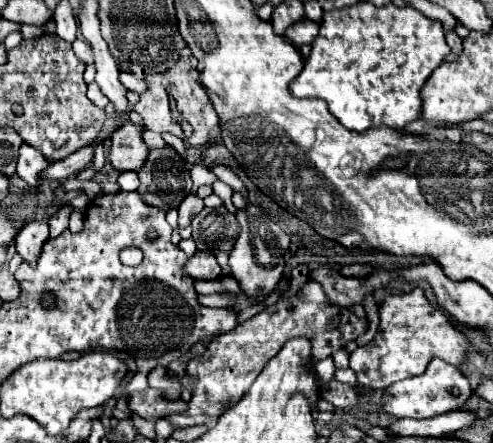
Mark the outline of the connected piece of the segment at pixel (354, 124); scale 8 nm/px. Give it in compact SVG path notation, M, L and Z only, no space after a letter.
M357 2L353 6L347 6L343 10L333 10L333 12L327 12L323 16L323 22L321 22L321 28L319 28L319 34L317 38L313 40L311 44L311 54L309 58L305 60L305 68L303 72L289 84L289 90L293 96L299 96L299 98L323 98L327 104L329 104L329 112L349 130L355 130L355 132L363 132L371 126L389 126L389 128L395 128L395 130L401 130L405 124L413 122L415 118L419 118L421 114L421 98L419 98L419 90L421 86L425 84L425 80L429 78L429 74L443 62L443 58L449 54L449 46L445 42L445 34L443 34L443 26L441 22L437 20L431 20L427 18L425 14L421 14L419 10L411 8L411 6L405 6L405 8L399 8L395 4L387 4L387 6L375 6L371 2Z

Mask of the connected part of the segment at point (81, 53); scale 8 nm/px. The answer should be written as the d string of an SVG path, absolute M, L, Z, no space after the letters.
M75 40L75 42L73 42L73 50L75 50L77 58L81 58L85 64L93 64L91 46L87 46L87 42L85 42L85 40Z

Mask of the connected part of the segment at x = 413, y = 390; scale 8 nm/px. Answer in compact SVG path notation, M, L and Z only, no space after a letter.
M433 358L423 374L391 384L384 392L382 404L384 411L395 418L431 418L461 408L471 394L473 390L457 366Z

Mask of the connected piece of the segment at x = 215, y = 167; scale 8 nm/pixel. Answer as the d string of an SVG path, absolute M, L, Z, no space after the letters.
M211 164L209 170L217 176L217 180L229 184L229 186L233 188L233 192L239 192L239 194L243 194L245 200L249 200L249 198L247 198L247 188L245 188L245 184L241 182L241 178L239 178L229 166L225 166L225 164Z

